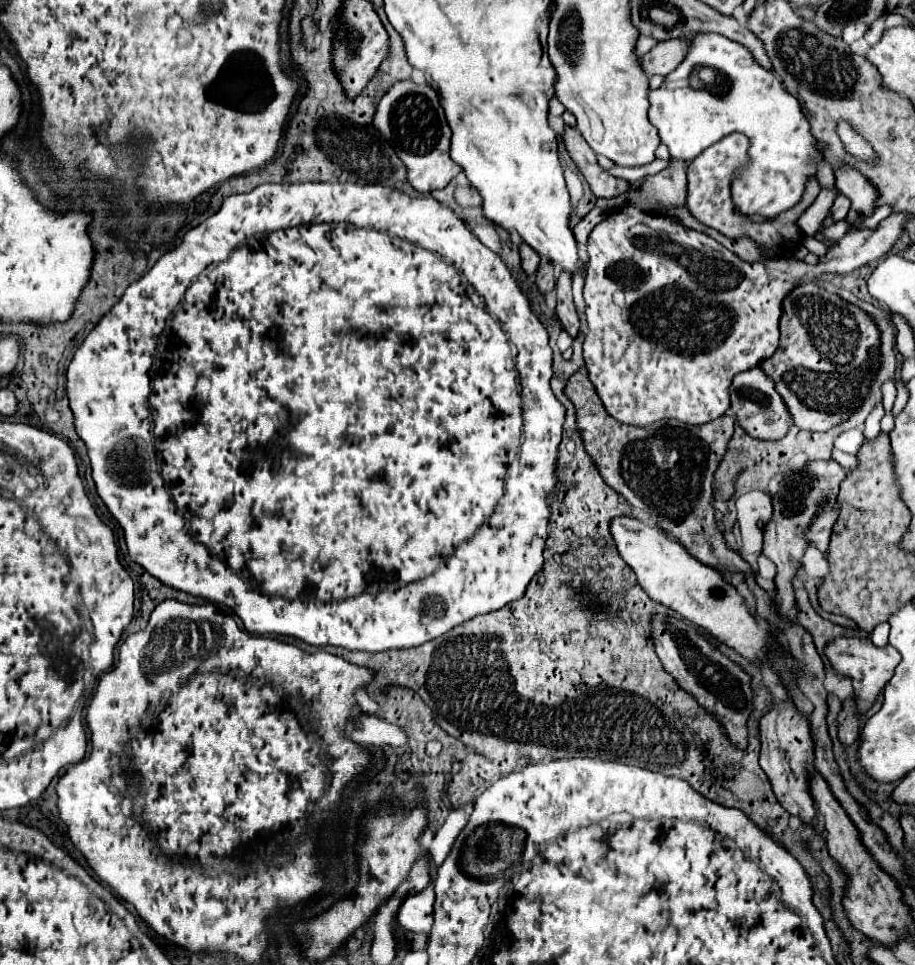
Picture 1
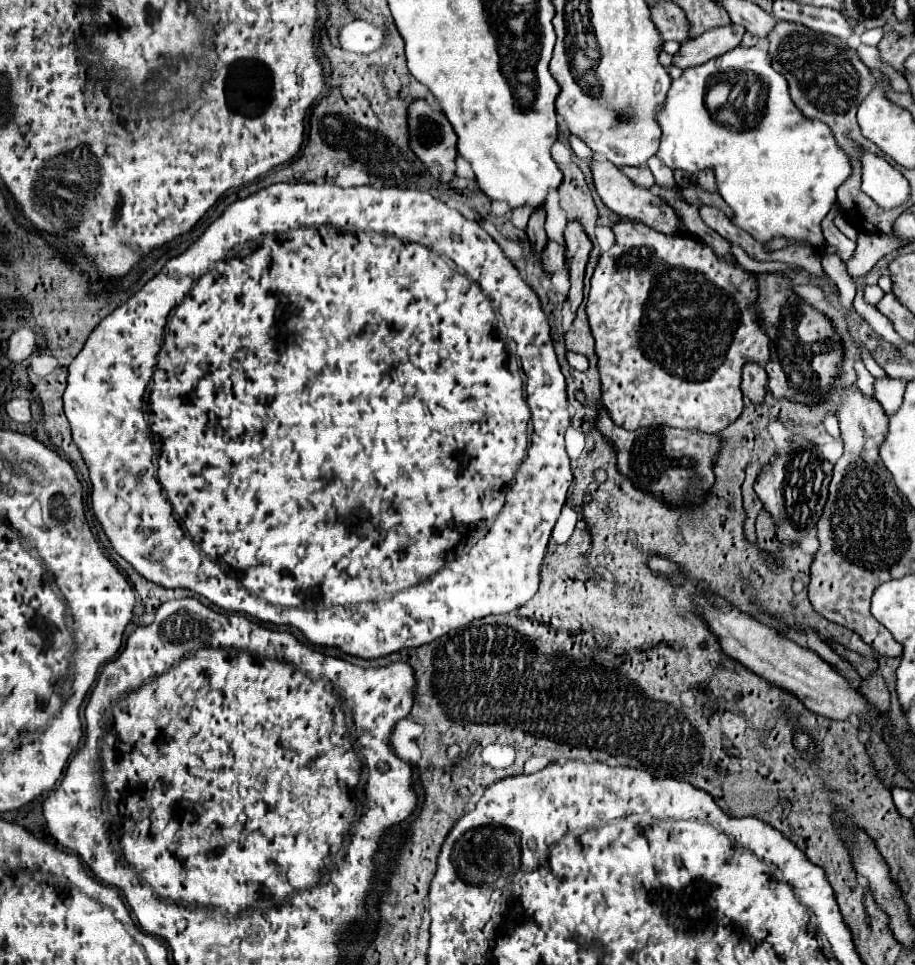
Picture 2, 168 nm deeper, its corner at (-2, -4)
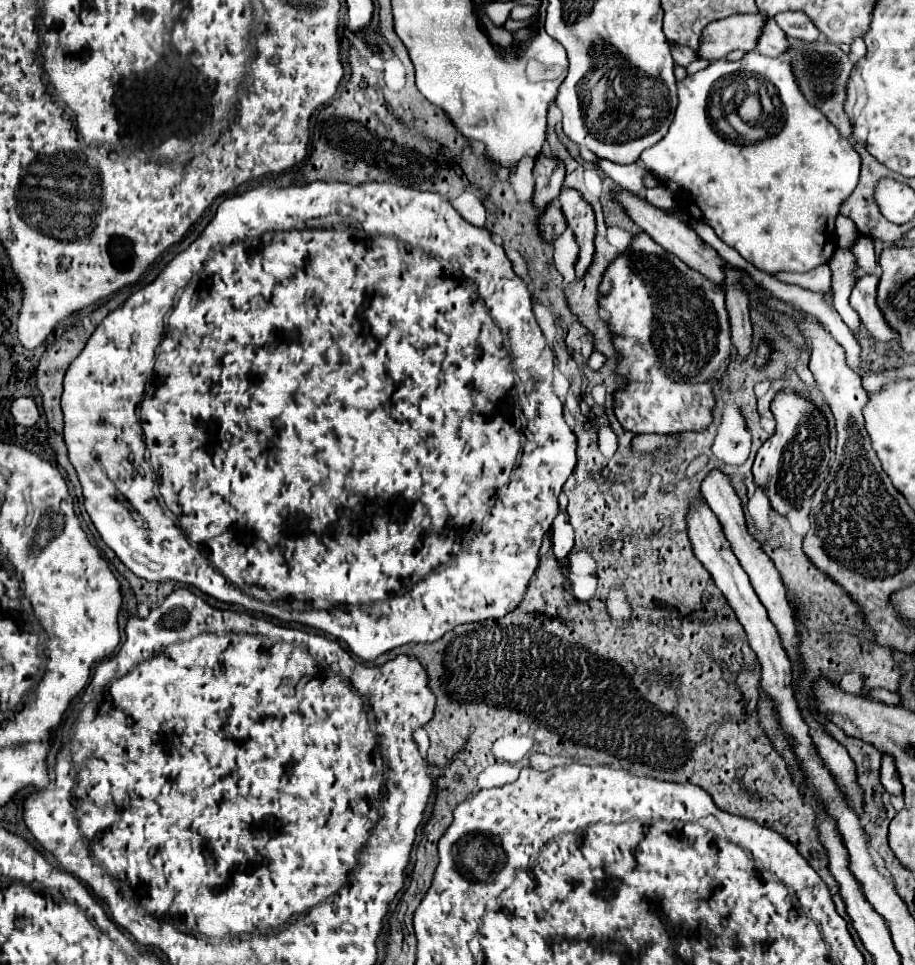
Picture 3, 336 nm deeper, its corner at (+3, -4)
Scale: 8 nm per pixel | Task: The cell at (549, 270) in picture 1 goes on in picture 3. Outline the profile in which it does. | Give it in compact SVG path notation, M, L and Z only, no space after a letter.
M550 202L542 210L542 214L540 214L540 228L542 228L546 240L556 240L566 230L566 218L564 218L562 210L554 202Z

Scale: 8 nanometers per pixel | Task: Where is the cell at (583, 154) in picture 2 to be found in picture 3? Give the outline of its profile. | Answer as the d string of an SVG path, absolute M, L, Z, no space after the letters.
M600 160L598 166L606 172L606 176L610 176L618 186L622 186L624 190L628 190L634 196L644 198L644 178L648 174L648 170L634 162L630 166L622 166L622 164L614 164L610 160Z

